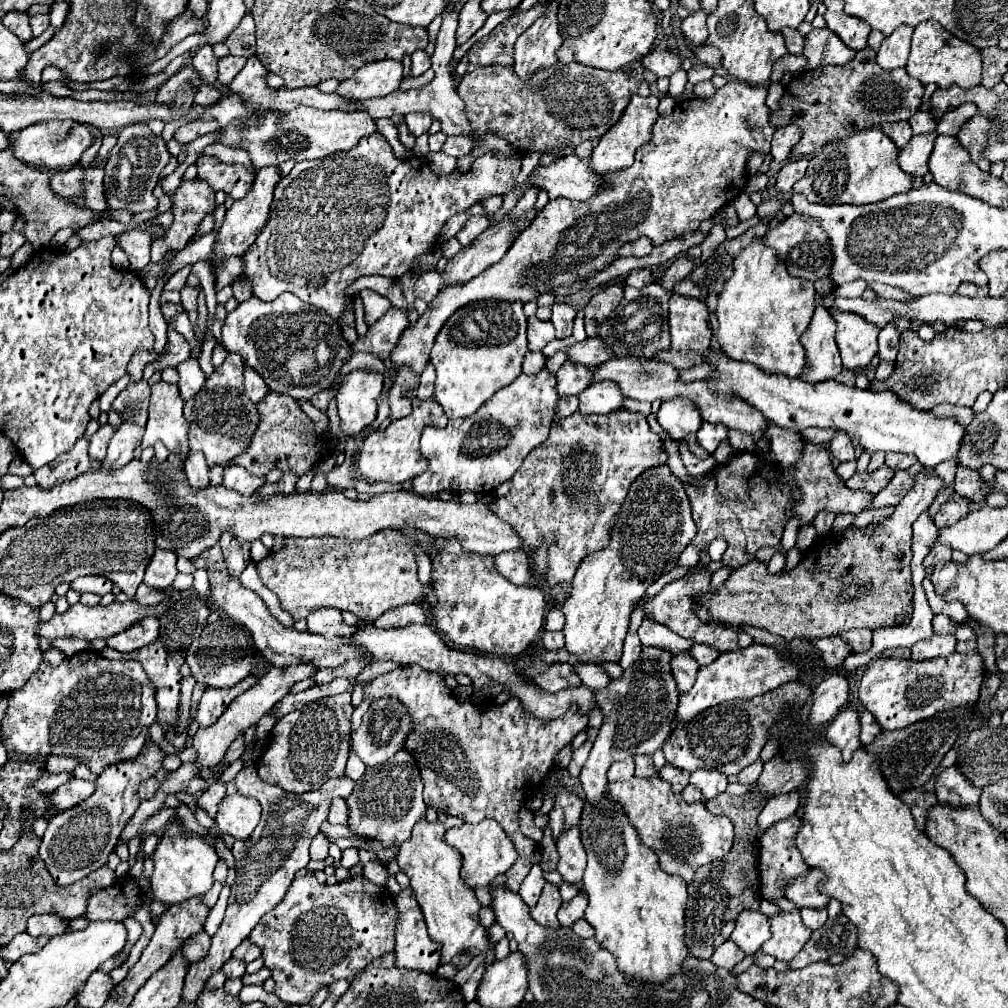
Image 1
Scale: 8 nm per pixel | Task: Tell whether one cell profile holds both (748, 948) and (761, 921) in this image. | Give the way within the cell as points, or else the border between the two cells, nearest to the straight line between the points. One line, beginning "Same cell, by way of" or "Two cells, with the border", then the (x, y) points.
Same cell, by way of (749, 945), (753, 932)

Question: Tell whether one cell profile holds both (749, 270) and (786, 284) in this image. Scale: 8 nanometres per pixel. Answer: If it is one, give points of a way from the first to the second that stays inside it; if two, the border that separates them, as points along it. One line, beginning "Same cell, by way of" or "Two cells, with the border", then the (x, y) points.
Same cell, by way of (767, 283)

